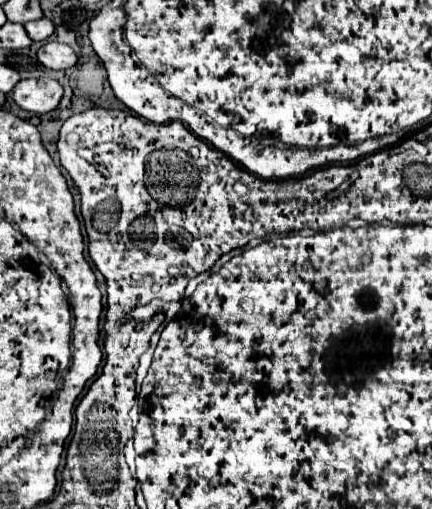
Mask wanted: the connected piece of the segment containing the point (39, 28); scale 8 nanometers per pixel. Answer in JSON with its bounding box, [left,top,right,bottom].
[25,17,55,41]

